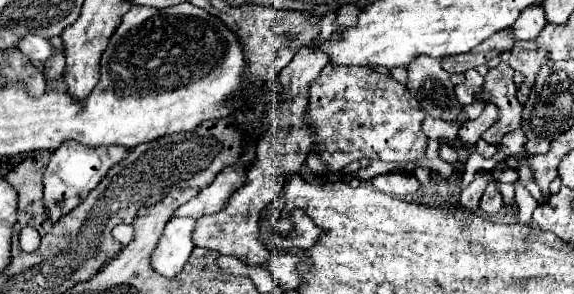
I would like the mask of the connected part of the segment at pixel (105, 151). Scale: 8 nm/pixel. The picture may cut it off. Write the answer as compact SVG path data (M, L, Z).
M63 142L59 150L51 154L51 160L45 168L43 174L43 188L45 188L45 208L47 208L47 218L51 222L61 220L65 214L69 214L73 208L77 208L87 194L103 180L103 176L109 172L111 166L115 166L119 160L127 156L127 148L123 146L99 146L99 148L89 148L79 142Z

